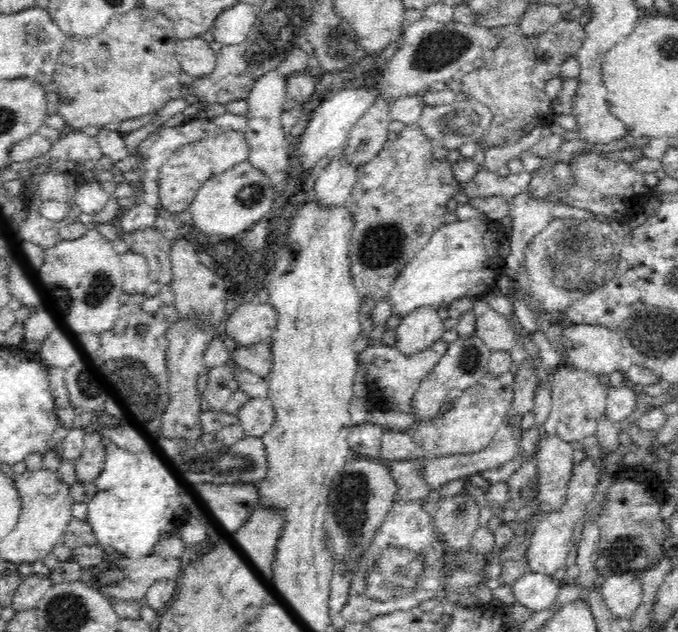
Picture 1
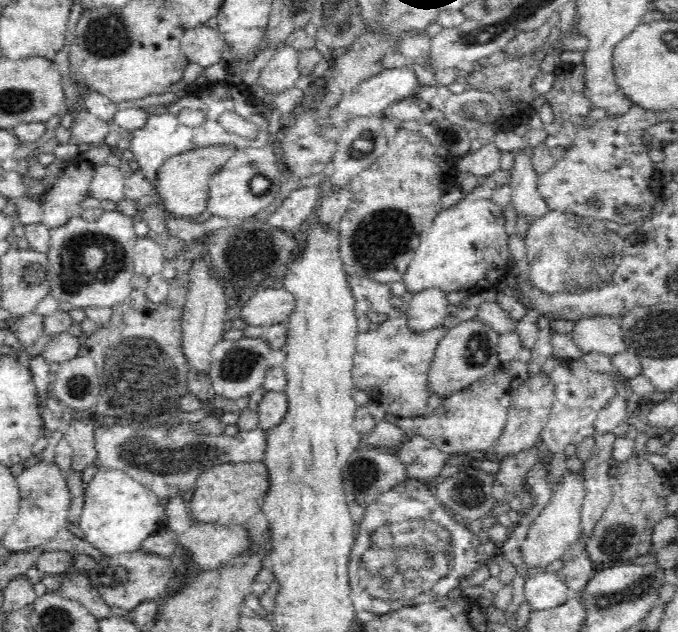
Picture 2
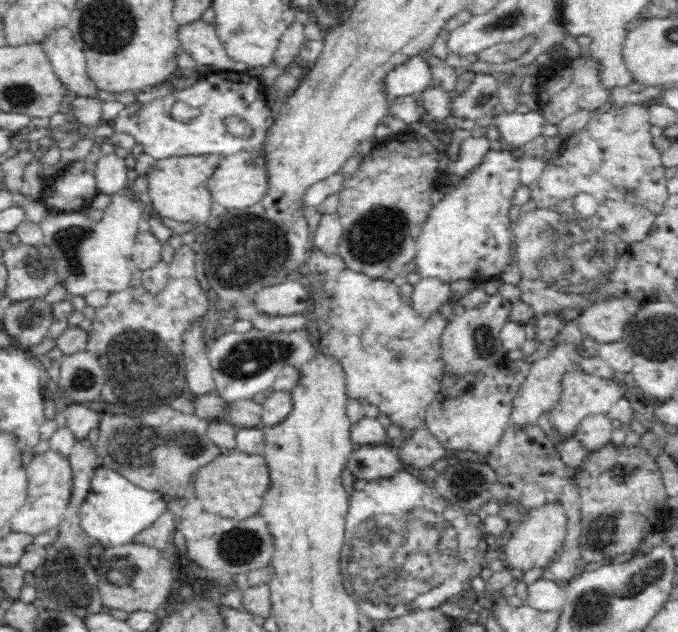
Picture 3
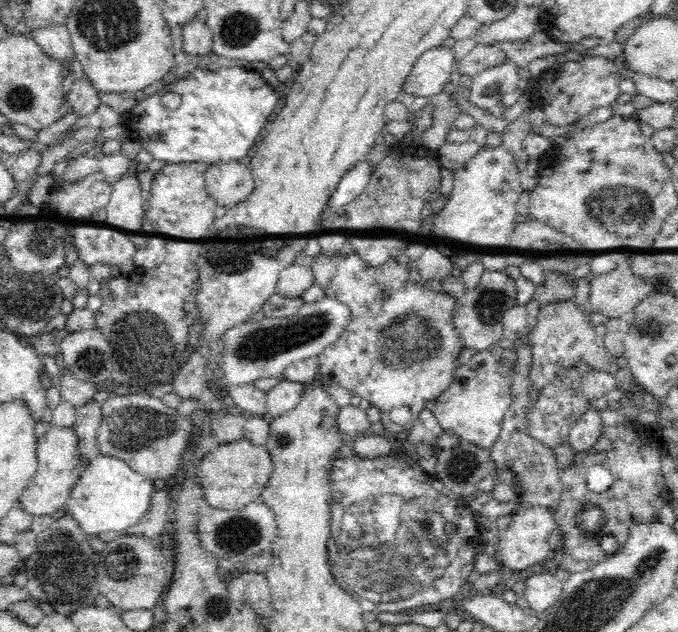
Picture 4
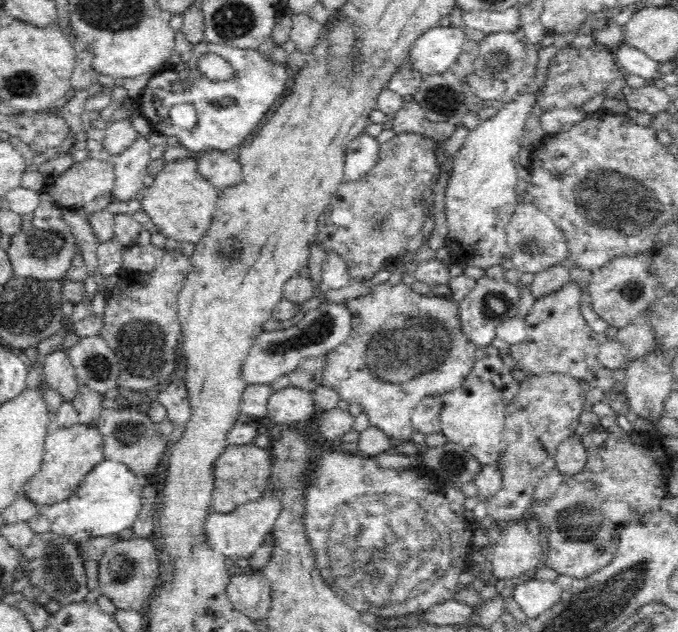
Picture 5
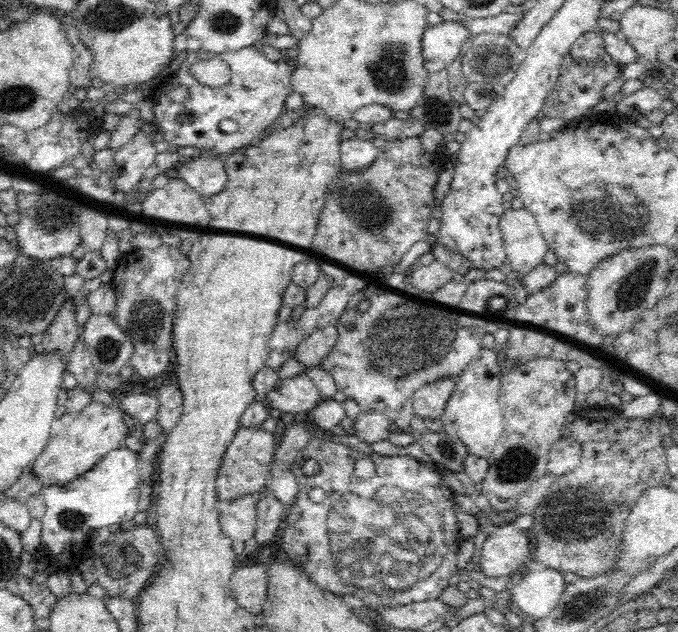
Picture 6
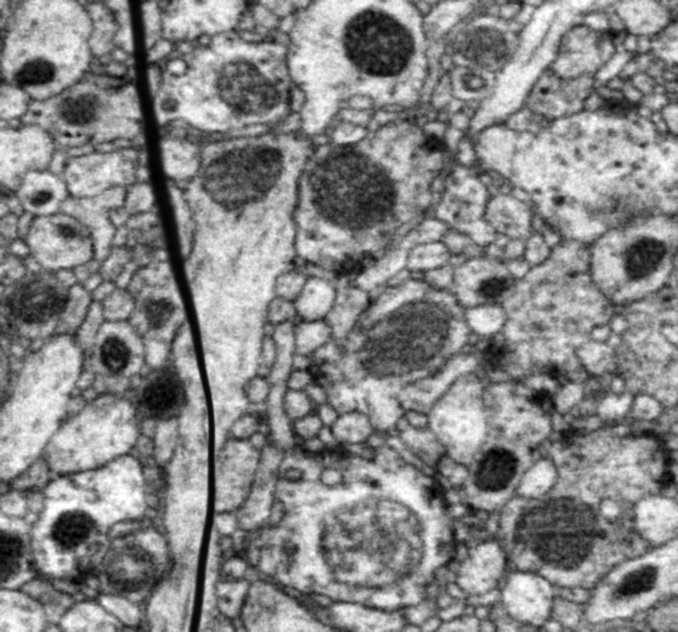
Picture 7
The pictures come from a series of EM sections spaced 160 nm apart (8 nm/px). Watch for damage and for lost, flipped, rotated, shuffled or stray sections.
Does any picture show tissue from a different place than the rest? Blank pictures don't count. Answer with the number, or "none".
none

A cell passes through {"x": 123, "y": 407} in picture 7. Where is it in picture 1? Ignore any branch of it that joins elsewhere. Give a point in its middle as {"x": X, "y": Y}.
{"x": 45, "y": 503}

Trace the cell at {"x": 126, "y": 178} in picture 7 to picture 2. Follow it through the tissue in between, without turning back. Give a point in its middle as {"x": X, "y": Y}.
{"x": 63, "y": 203}

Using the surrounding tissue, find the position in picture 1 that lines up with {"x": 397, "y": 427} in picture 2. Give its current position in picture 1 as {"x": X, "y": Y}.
{"x": 391, "y": 431}

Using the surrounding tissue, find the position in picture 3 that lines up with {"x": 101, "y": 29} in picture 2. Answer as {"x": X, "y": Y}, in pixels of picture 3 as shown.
{"x": 101, "y": 29}

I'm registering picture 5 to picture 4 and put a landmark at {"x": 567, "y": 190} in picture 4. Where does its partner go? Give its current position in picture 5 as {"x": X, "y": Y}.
{"x": 568, "y": 179}

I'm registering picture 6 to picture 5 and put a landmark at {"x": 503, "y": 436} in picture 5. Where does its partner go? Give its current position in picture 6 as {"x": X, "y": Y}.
{"x": 506, "y": 427}

